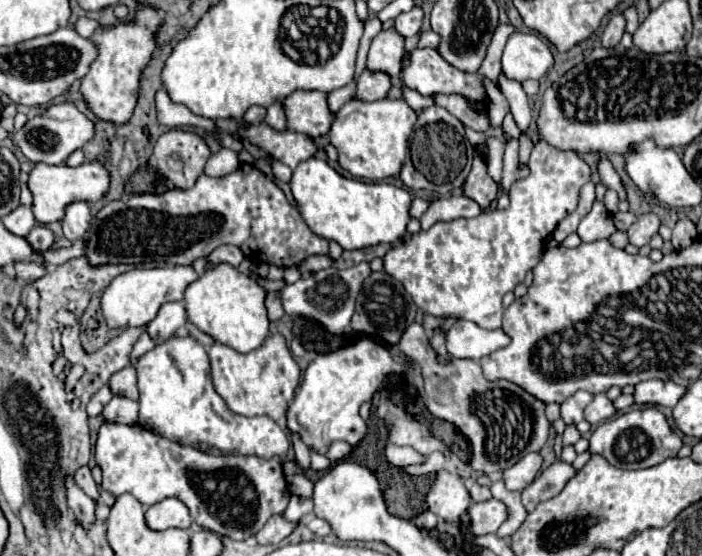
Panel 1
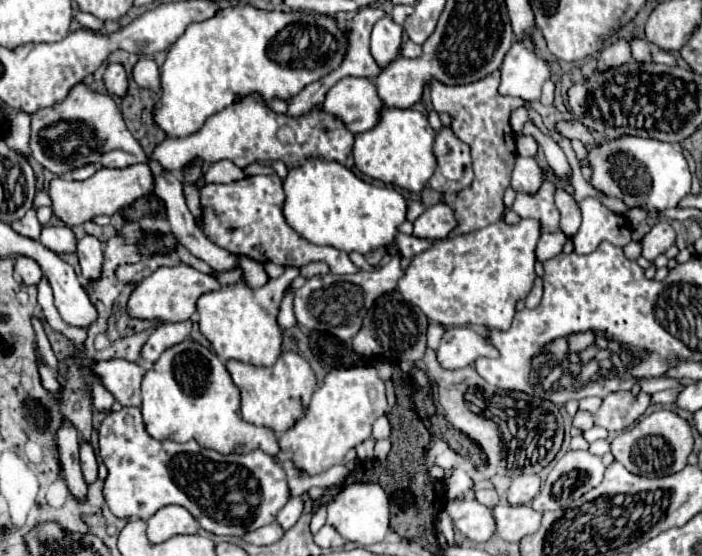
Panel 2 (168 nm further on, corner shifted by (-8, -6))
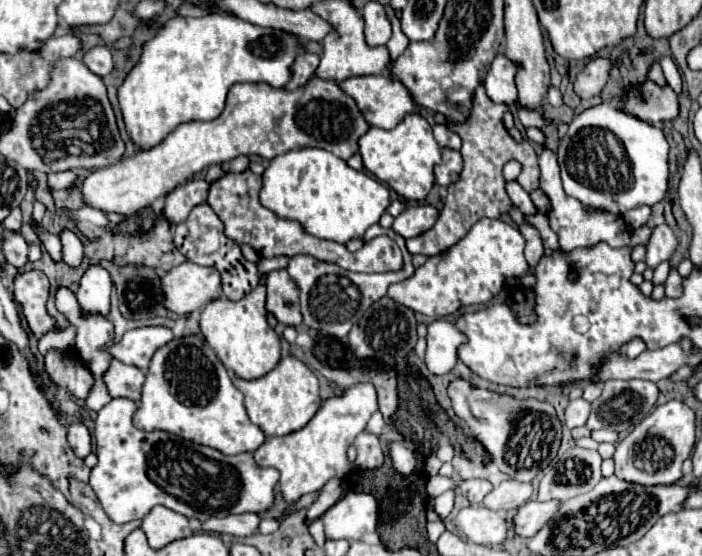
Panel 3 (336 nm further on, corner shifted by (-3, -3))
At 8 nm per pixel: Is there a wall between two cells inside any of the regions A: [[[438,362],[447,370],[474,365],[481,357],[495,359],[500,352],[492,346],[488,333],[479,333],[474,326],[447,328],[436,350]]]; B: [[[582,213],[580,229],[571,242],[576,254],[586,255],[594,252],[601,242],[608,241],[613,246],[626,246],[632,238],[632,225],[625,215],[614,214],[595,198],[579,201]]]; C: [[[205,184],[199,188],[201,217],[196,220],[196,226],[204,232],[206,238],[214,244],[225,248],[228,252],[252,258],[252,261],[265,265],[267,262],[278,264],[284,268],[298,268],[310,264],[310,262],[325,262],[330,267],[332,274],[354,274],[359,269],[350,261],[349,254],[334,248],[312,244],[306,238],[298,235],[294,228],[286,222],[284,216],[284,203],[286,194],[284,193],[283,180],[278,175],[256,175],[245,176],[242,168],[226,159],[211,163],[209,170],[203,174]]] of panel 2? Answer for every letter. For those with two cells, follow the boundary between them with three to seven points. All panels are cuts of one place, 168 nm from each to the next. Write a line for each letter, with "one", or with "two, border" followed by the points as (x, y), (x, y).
A: one
B: one
C: two, border (245, 176), (227, 183), (205, 183)

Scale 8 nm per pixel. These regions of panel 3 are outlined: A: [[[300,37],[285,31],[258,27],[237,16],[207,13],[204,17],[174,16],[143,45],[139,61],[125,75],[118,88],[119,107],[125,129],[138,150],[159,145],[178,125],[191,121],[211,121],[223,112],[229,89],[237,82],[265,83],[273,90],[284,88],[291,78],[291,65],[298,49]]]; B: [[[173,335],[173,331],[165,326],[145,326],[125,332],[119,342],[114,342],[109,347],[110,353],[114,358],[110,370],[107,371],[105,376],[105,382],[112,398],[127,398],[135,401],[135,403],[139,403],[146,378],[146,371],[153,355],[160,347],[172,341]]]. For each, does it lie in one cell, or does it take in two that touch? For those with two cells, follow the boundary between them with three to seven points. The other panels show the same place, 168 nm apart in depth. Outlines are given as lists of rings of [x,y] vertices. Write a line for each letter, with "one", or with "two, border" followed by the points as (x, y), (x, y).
A: one
B: two, border (113, 358), (136, 366), (145, 372)

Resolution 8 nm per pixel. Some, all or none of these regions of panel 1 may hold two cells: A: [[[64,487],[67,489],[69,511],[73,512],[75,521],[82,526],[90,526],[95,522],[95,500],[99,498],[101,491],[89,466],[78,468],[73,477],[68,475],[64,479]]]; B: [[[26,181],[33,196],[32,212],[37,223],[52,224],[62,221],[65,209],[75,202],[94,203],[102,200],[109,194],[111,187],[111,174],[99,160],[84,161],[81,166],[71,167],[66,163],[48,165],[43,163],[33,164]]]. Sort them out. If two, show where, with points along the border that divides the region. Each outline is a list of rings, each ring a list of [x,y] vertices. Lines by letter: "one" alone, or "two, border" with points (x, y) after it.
A: two, border (73, 477), (75, 483), (94, 500)
B: one

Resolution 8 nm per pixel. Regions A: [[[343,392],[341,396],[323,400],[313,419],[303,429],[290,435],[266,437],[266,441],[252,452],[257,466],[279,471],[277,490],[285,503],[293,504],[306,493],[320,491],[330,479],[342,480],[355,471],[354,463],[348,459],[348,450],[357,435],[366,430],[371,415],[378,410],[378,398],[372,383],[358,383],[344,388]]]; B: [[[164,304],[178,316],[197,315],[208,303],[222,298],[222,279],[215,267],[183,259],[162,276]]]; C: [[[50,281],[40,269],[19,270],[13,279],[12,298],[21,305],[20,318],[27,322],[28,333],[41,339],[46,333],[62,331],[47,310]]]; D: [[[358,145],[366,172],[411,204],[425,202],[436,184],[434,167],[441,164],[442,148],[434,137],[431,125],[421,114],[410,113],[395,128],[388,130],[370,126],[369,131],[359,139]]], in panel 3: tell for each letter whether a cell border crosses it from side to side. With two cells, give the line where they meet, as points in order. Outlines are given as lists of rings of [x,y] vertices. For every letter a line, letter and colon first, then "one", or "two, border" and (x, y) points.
A: one
B: one
C: one
D: one

